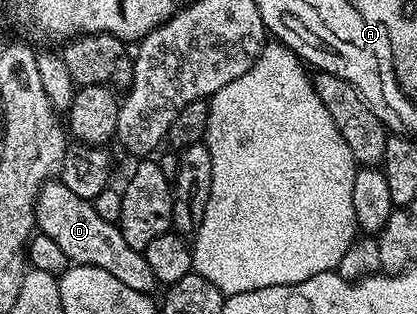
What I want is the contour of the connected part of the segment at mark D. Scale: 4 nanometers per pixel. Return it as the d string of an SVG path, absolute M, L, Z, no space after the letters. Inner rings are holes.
M59 180L48 182L36 197L36 225L39 233L50 236L50 240L66 252L69 263L102 268L102 272L110 272L114 280L126 284L126 288L134 288L134 292L151 295L152 289L157 289L158 283L154 272L150 272L150 264L146 264L141 251L126 244L126 236L122 236L119 225L113 219L98 216L89 199L74 196L74 192Z

